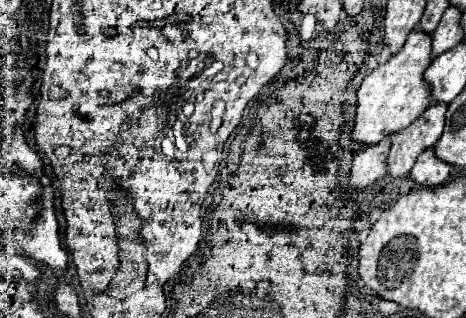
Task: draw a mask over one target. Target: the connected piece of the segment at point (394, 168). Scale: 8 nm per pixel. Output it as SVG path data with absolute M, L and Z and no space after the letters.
M447 104L429 106L413 124L403 128L401 132L391 134L391 150L387 154L387 176L405 178L417 156L433 148L433 144L441 138L445 126L445 110Z

